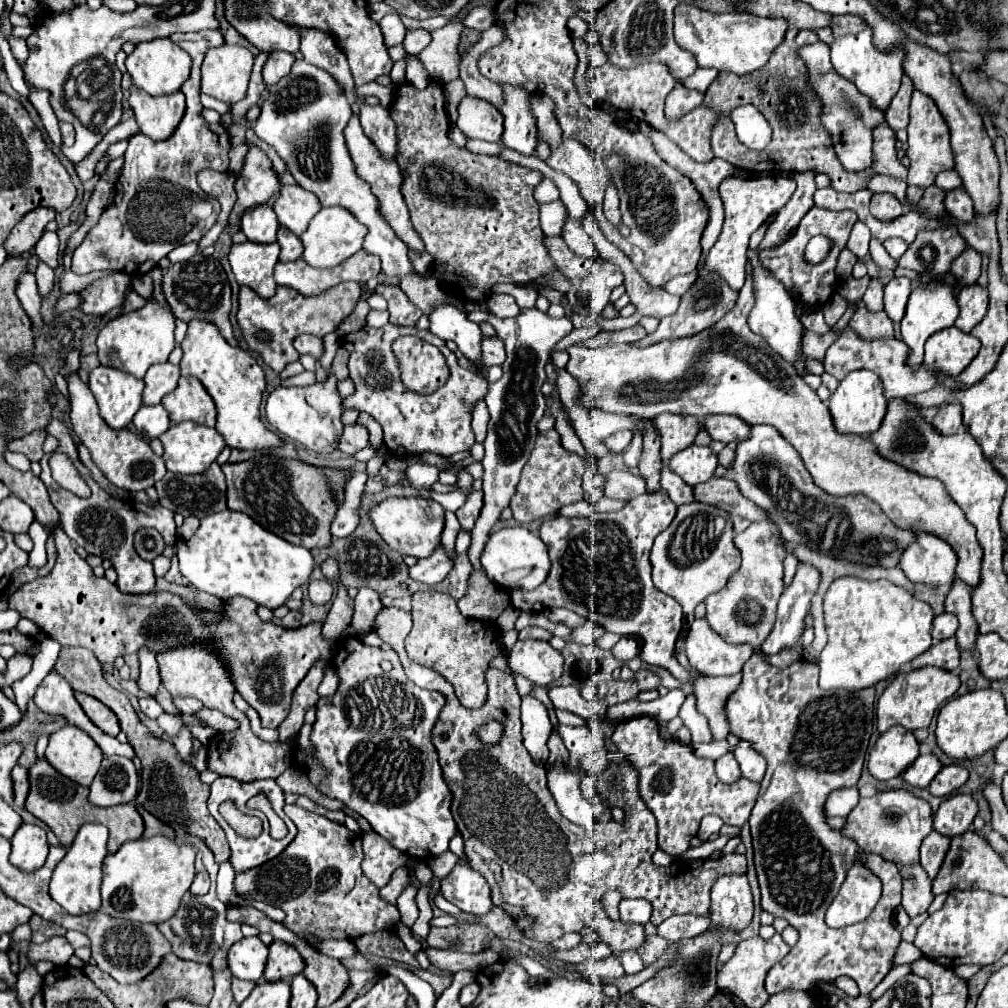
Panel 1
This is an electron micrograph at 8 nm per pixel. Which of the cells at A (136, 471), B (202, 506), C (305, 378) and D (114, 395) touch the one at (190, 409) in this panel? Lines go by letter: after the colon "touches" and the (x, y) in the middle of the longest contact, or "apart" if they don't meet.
A: apart
B: apart
C: apart
D: apart

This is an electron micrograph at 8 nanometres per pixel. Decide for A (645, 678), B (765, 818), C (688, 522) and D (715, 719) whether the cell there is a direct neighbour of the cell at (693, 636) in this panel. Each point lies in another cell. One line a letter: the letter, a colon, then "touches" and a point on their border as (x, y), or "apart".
A: apart
B: touches (747, 660)
C: touches (689, 626)
D: touches (722, 675)

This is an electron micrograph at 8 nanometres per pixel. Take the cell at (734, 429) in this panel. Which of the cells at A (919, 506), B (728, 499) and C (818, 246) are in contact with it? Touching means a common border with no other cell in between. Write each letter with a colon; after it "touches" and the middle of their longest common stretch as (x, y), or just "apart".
A: touches (728, 414)
B: apart
C: apart

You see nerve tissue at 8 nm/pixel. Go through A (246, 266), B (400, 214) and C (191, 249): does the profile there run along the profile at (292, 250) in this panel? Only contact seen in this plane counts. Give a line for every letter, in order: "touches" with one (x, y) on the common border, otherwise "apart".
A: touches (279, 250)
B: apart
C: apart

